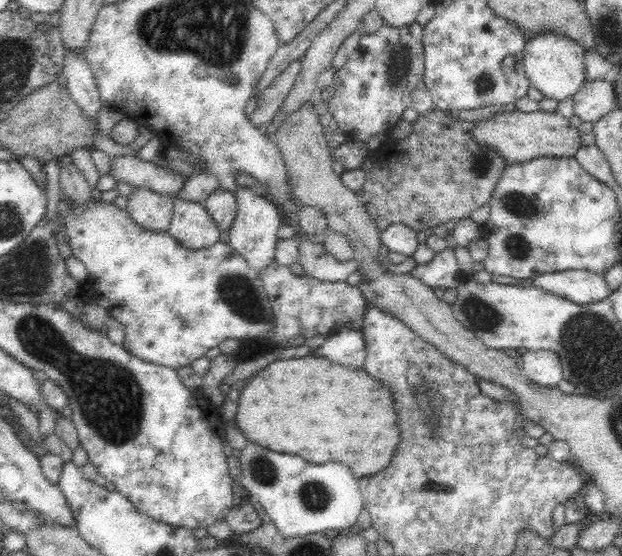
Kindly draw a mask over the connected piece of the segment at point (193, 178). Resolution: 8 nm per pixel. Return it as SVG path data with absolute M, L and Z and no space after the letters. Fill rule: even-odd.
M203 169L199 173L188 173L183 187L177 193L169 195L169 198L173 201L183 200L205 205L208 195L211 195L217 188L221 188L219 178Z

